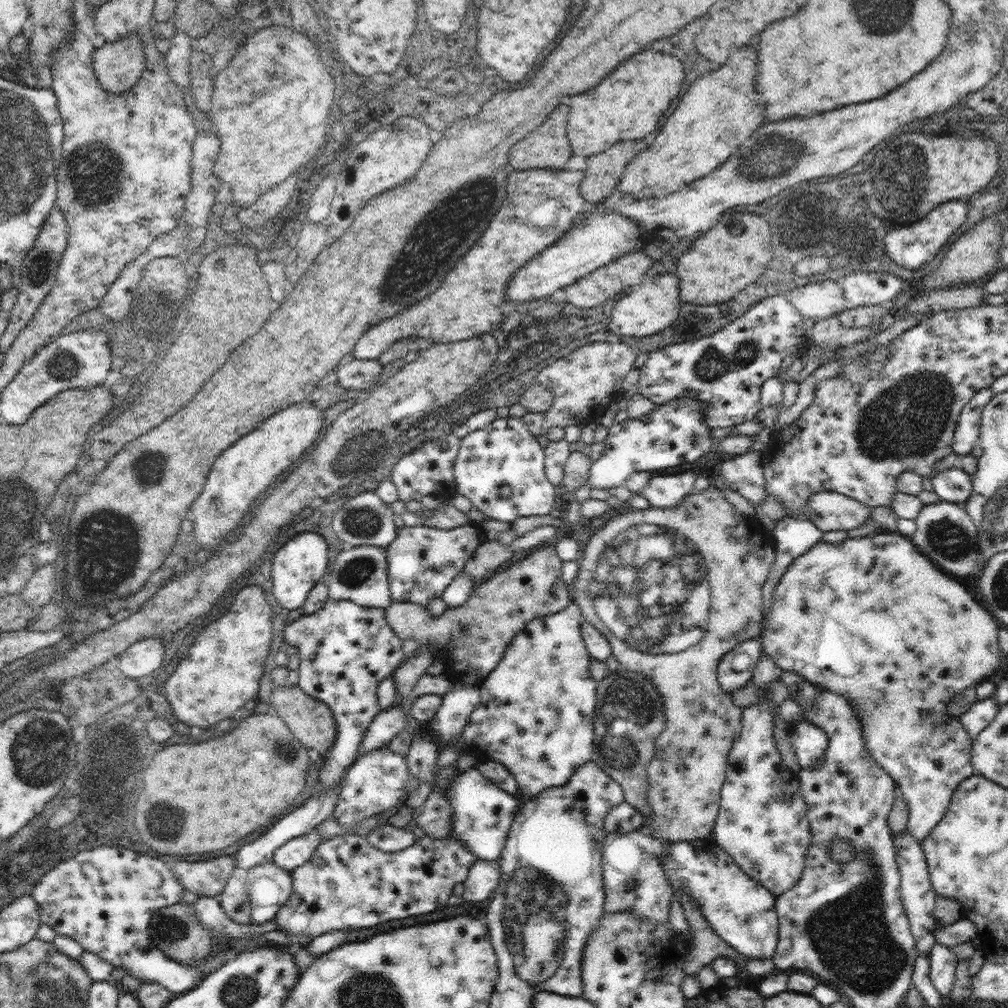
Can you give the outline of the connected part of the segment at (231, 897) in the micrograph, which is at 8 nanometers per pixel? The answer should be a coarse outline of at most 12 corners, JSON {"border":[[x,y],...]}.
{"border":[[238,868],[219,894],[234,922],[249,924],[247,871]]}

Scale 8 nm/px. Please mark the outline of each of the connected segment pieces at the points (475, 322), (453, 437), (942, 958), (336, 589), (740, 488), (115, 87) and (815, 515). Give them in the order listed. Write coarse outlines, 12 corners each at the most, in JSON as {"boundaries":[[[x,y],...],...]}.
{"boundaries":[[[582,170],[508,176],[506,200],[430,296],[368,329],[378,359],[500,327],[510,277],[589,206]],[[478,412],[440,440],[421,444],[388,473],[398,499],[454,492],[462,439],[492,424]],[[936,943],[929,956],[932,984],[949,996],[957,955]],[[346,546],[328,572],[332,600],[388,608],[385,547]],[[761,452],[735,455],[719,476],[755,507],[767,497]],[[140,34],[94,51],[94,74],[110,94],[127,92],[147,59]],[[833,491],[806,501],[805,517],[822,532],[852,530],[870,506]]]}

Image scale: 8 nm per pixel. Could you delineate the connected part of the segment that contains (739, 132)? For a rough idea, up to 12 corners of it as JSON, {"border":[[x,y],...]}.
{"border":[[756,50],[698,78],[614,192],[664,197],[762,124]]}

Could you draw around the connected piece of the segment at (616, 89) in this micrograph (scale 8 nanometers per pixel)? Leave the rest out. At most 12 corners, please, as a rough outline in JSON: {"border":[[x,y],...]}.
{"border":[[640,52],[572,96],[566,134],[592,156],[656,130],[682,62]]}

